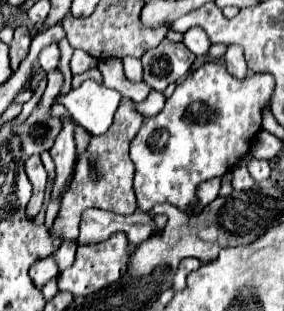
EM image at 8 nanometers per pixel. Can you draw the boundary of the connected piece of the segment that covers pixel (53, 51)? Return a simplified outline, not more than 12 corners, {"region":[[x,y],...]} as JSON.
{"region":[[58,44],[42,50],[38,62],[44,70],[52,70],[60,62]]}

